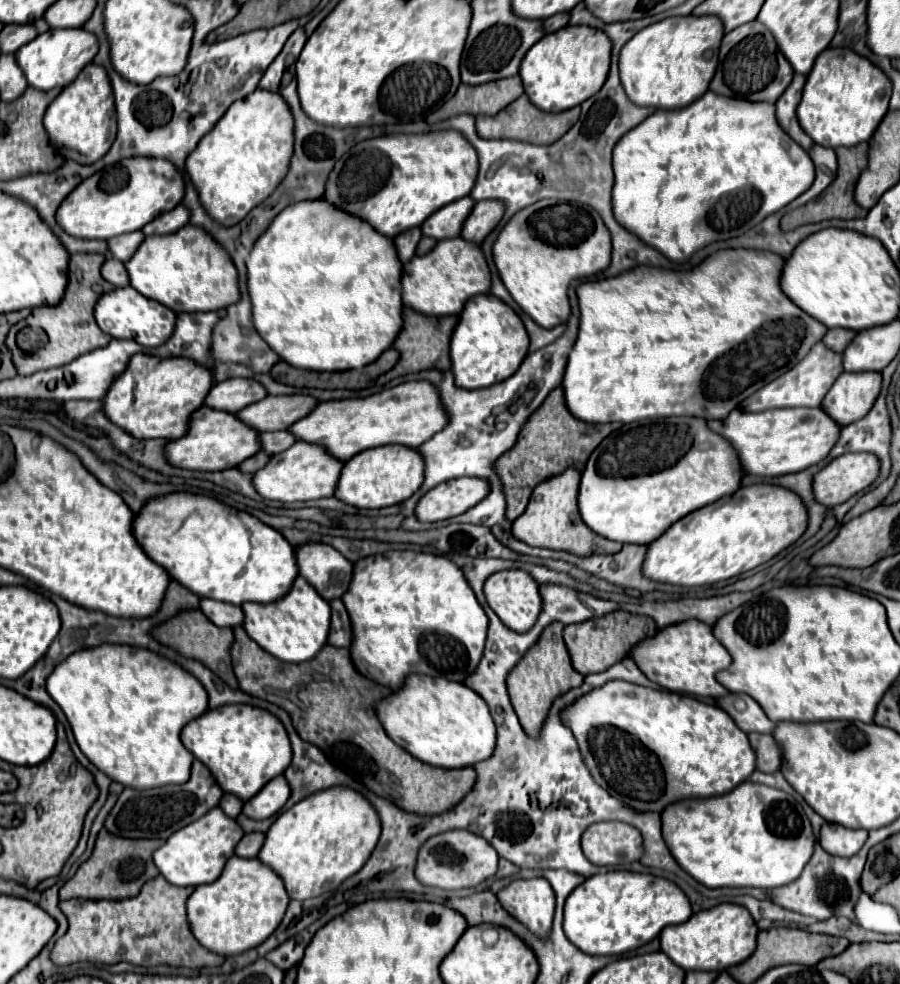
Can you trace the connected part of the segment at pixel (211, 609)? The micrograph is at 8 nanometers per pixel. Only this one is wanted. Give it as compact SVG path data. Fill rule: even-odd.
M202 597L200 611L218 627L236 627L244 621L242 609L238 605L226 605L224 601L210 601Z

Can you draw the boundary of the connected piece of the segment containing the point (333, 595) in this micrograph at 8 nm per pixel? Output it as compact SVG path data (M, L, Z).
M304 543L296 547L300 575L326 599L338 599L348 589L352 563L326 543Z

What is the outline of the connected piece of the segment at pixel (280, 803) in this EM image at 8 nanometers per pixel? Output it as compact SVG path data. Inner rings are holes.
M284 775L268 781L258 795L244 803L244 815L250 819L268 819L278 813L290 797L290 787Z

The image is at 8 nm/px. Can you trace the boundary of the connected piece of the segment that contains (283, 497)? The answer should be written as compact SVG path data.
M296 441L290 449L272 455L270 463L254 473L254 487L264 499L274 499L282 503L332 497L342 467L344 463L334 461L334 457L330 457L330 453L326 453L326 449L322 449L320 445Z

